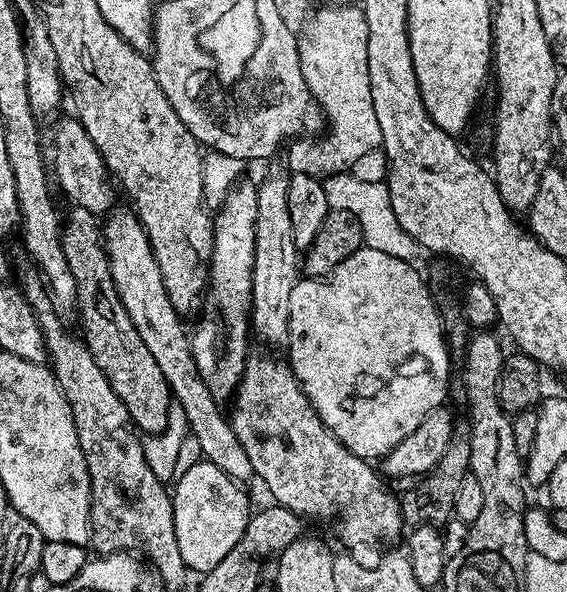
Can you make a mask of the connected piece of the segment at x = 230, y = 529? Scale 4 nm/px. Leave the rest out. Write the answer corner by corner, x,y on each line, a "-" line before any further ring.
207,460
185,468
177,477
173,489
173,516
174,533
177,538
177,548
180,550
181,558
191,571
198,571
198,574
205,574
216,568
221,561
232,550
243,532
247,528
252,508
248,506
248,498
243,488
237,481
231,479
226,472
220,470
218,466

